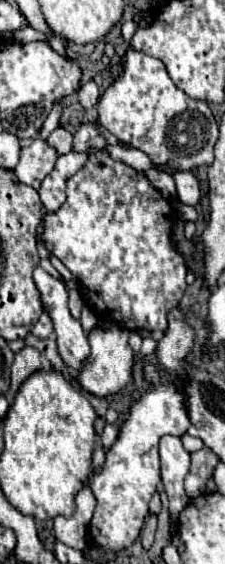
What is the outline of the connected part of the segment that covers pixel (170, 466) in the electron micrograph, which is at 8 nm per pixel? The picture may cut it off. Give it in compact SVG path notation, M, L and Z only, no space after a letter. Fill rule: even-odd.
M162 436L160 462L162 462L164 490L170 500L170 516L174 522L178 522L178 514L188 502L188 496L184 492L184 478L190 468L190 454L184 450L180 438Z

